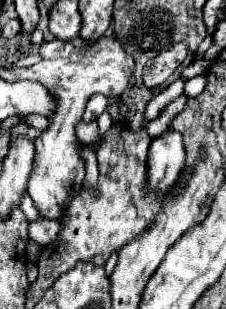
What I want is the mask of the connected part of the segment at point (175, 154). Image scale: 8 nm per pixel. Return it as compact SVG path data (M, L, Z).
M165 130L149 148L149 188L167 192L185 166L185 146L179 132Z

